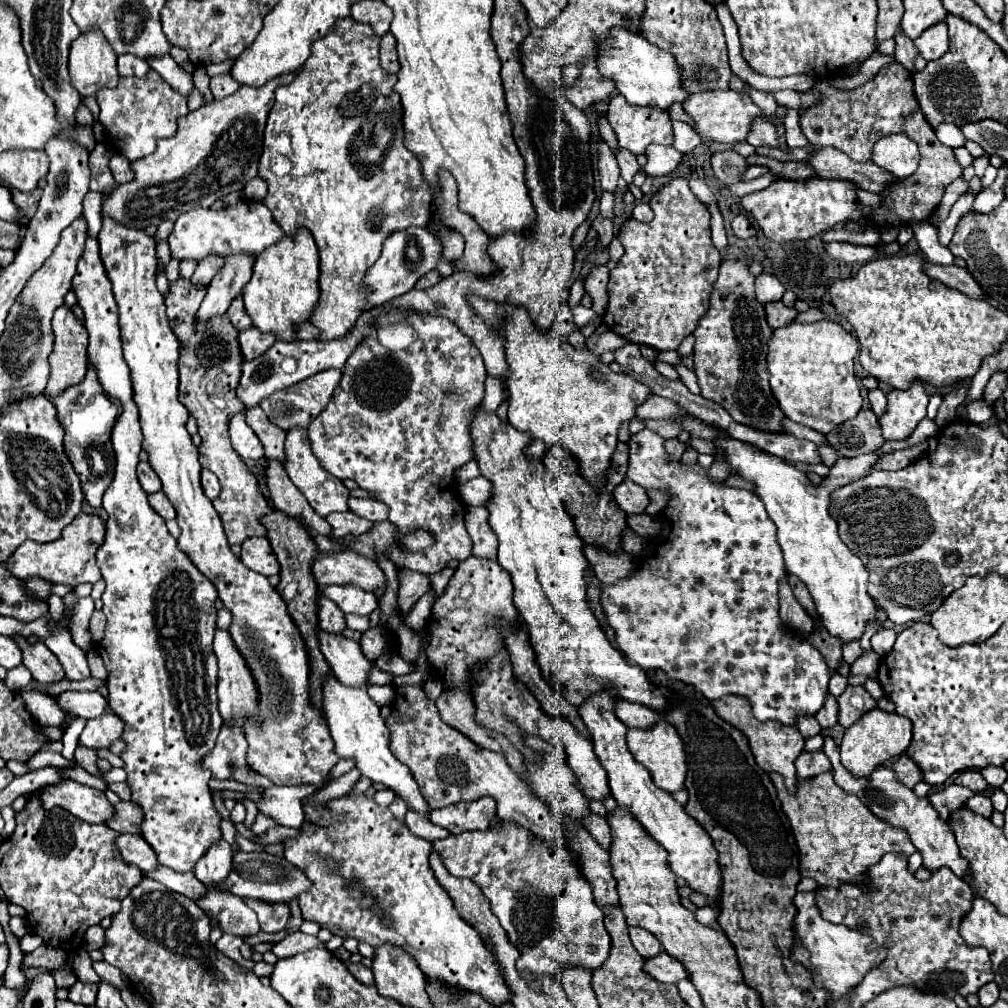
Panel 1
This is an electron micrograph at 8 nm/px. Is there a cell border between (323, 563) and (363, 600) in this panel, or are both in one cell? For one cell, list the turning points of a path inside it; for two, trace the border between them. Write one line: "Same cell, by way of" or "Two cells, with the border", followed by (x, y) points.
Two cells, with the border (321, 590), (329, 585), (334, 584), (353, 584), (354, 586), (358, 586), (358, 588), (362, 588), (362, 590), (369, 590), (370, 592), (373, 592)

